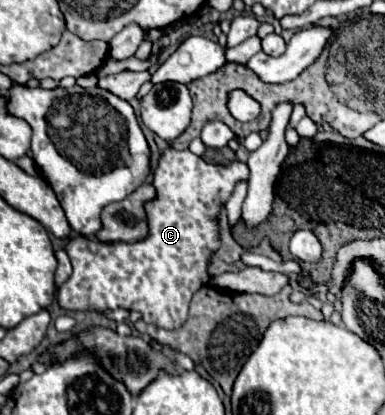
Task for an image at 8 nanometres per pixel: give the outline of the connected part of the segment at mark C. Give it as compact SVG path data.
M167 146L159 158L159 166L153 172L153 186L157 190L155 198L145 202L149 232L137 242L97 242L85 236L75 236L67 242L67 254L73 264L71 278L57 292L57 302L65 310L81 312L107 312L107 310L137 310L143 314L145 322L157 324L161 328L179 328L187 320L187 308L195 292L199 292L209 282L209 260L221 248L219 234L219 212L221 206L231 198L237 182L249 180L249 168L245 162L231 162L229 166L209 164L191 150L175 150Z

